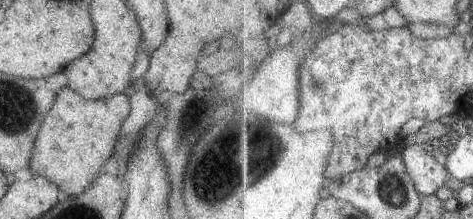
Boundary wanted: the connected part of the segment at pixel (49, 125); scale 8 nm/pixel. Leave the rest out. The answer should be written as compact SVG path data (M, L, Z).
M67 87L57 92L57 98L51 106L51 110L47 112L37 138L35 138L35 146L31 153L28 169L35 177L45 177L47 180L54 182L55 186L61 192L68 195L81 194L93 182L101 168L112 157L115 150L115 143L119 136L120 126L123 119L129 114L130 102L123 93L117 93L113 96L97 99L95 102L89 102L85 98L79 98L79 94L67 90Z

